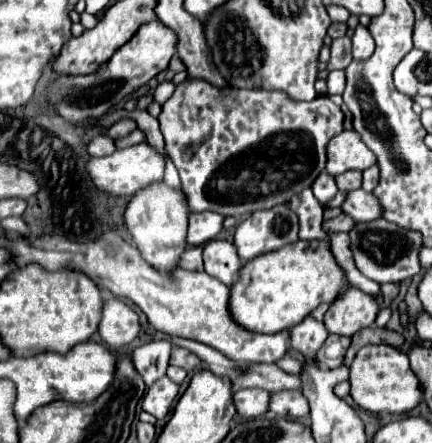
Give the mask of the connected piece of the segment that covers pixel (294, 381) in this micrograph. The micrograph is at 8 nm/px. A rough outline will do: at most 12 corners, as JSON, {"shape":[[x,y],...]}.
{"shape":[[254,364],[234,388],[262,388],[270,394],[300,390],[300,376],[276,364]]}

